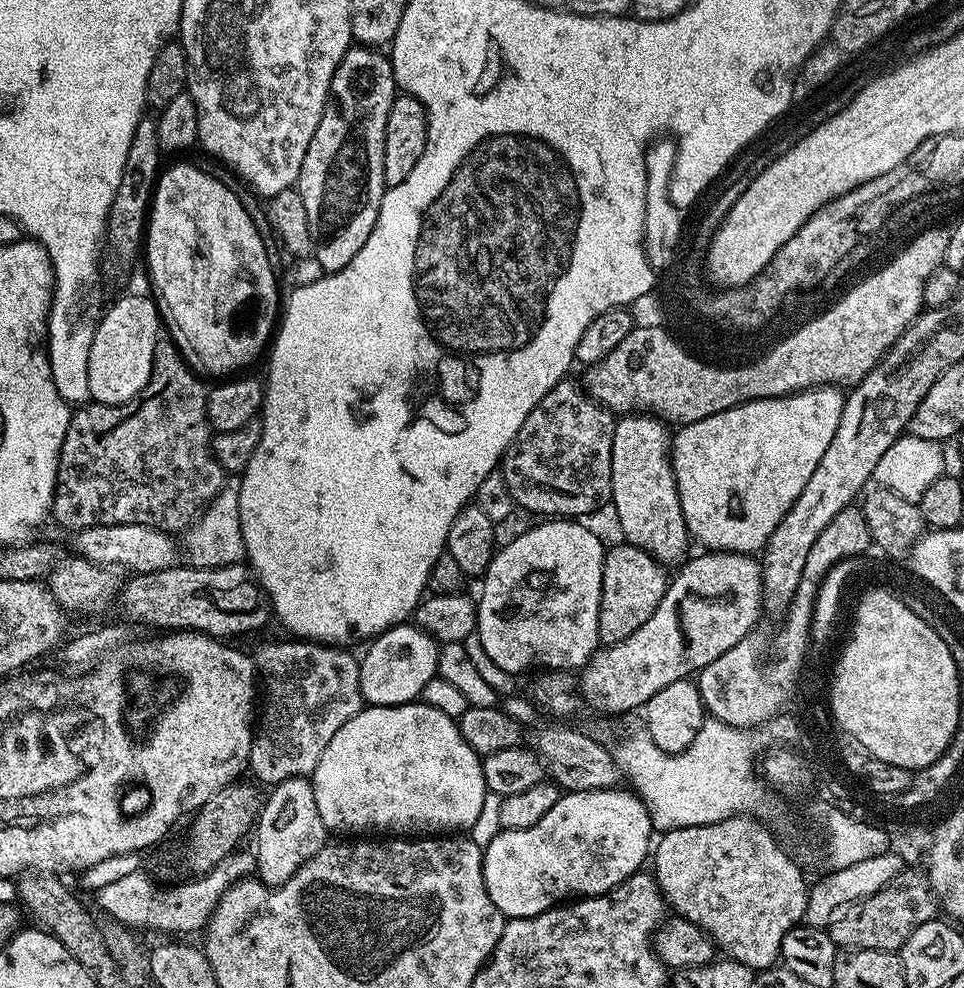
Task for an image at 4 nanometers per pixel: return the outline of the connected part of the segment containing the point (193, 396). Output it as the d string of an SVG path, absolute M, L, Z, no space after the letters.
M160 338L154 346L150 380L133 400L124 405L88 402L77 407L56 462L56 489L50 509L54 520L56 516L62 527L71 530L99 524L145 524L176 534L187 528L226 483L224 468L210 447L209 389L203 382L171 339Z

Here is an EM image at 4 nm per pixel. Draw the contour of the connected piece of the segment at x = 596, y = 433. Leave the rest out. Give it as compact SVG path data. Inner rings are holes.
M572 378L559 380L542 402L522 422L512 444L504 451L504 481L517 509L537 512L540 518L588 518L591 512L607 505L612 498L612 443L616 420L607 408L601 408L587 391Z

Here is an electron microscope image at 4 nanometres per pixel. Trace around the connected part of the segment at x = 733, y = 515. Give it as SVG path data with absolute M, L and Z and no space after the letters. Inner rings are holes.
M825 386L822 388L808 388L805 392L795 392L793 396L775 396L769 400L751 400L745 404L734 406L730 410L722 410L718 414L710 414L693 424L685 424L675 429L670 440L670 459L674 478L678 486L680 495L680 505L684 521L688 527L689 537L701 544L701 549L714 552L742 552L745 554L756 554L763 549L764 543L768 541L768 536L774 534L778 522L782 522L784 515L794 506L798 494L802 494L806 482L810 482L810 474L822 462L822 454L830 447L830 441L834 439L834 430L838 430L838 422L842 418L844 409L845 393L836 386Z

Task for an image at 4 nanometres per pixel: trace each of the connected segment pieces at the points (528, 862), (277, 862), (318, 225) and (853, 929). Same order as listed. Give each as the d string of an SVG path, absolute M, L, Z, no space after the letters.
M619 787L585 792L564 792L534 822L532 829L500 830L489 842L484 854L484 881L490 894L490 902L505 916L517 920L530 918L577 898L607 896L611 888L617 888L626 878L645 867L644 859L649 859L654 844L654 829L648 807L631 791L620 792Z
M295 776L275 785L267 793L254 825L257 858L255 875L263 884L278 888L285 884L307 860L322 850L330 833L318 814L318 802L314 802L311 779Z
M353 46L349 48L347 54L342 58L342 62L336 67L336 73L332 79L332 89L328 92L328 103L324 105L324 113L318 122L318 130L314 130L314 138L310 138L310 146L306 150L306 158L302 158L302 170L298 181L298 191L302 202L306 202L306 218L310 218L310 238L312 239L312 256L321 264L325 273L337 272L342 270L366 246L366 238L376 225L380 203L386 191L384 187L384 175L382 174L382 158L384 157L384 135L386 134L386 118L390 106L394 103L398 95L396 79L392 76L392 62L383 51L377 50L372 46Z
M905 870L898 878L894 878L894 882L878 890L878 894L839 908L826 930L840 950L861 948L899 953L906 938L910 938L910 934L918 930L918 926L937 919L937 916L938 897L932 891L927 875L923 871Z

